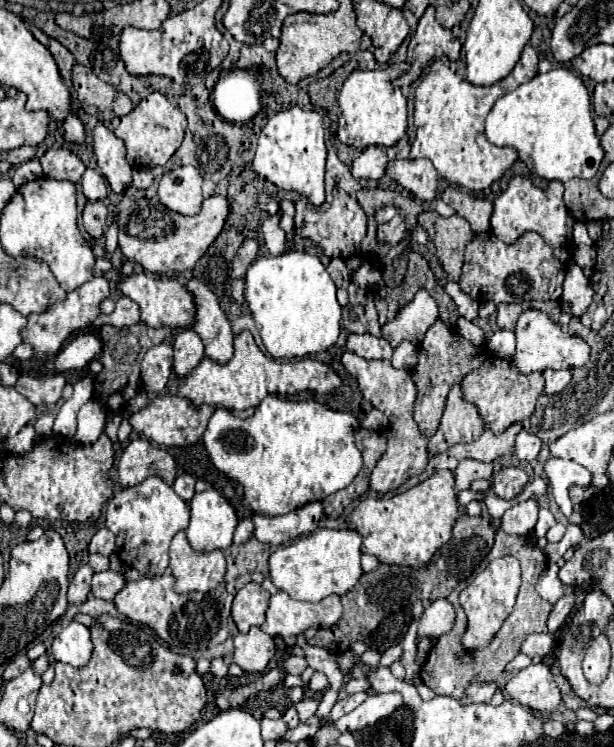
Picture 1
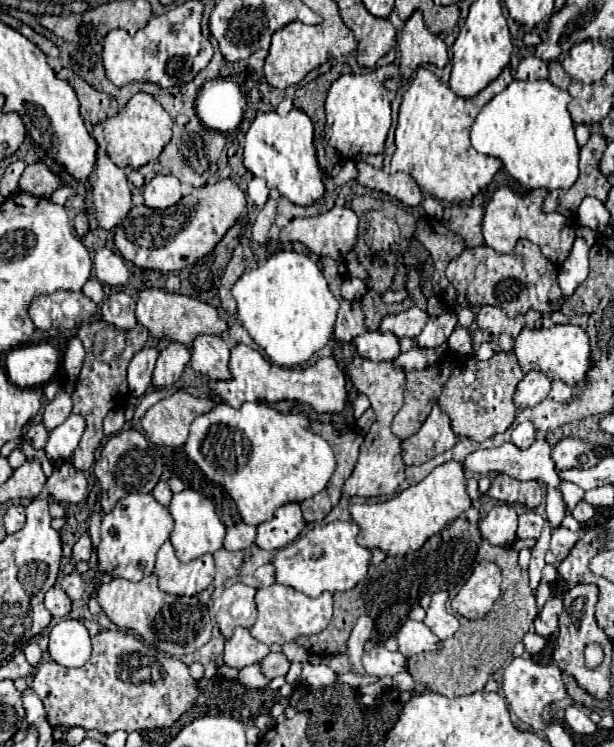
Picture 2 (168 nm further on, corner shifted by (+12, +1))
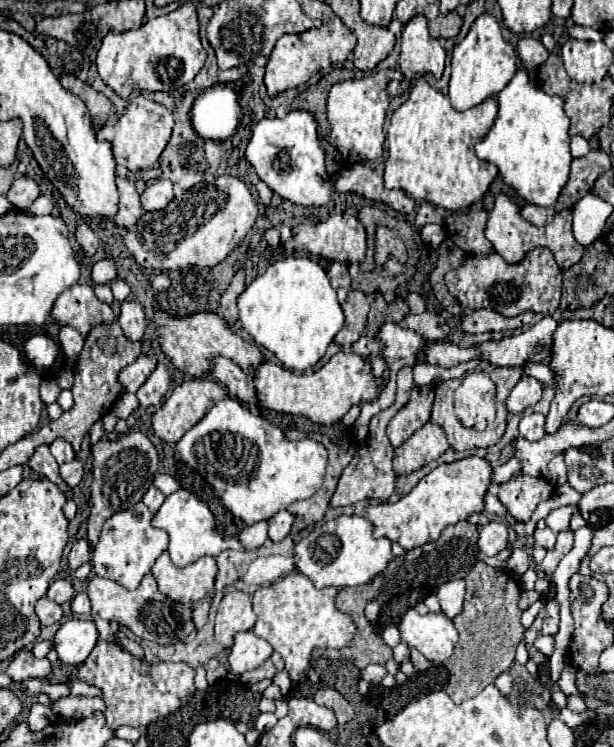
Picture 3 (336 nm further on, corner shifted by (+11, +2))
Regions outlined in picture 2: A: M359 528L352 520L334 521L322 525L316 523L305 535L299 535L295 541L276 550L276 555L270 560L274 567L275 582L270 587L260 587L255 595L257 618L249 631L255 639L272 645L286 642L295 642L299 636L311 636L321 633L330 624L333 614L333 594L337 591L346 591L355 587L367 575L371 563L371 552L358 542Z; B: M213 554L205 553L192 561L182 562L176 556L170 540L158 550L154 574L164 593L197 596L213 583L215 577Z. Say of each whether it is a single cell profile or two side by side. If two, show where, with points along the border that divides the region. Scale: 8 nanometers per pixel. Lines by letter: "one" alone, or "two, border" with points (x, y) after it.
A: two, border (275, 582), (300, 590), (306, 595), (313, 597), (325, 590), (333, 593)
B: one

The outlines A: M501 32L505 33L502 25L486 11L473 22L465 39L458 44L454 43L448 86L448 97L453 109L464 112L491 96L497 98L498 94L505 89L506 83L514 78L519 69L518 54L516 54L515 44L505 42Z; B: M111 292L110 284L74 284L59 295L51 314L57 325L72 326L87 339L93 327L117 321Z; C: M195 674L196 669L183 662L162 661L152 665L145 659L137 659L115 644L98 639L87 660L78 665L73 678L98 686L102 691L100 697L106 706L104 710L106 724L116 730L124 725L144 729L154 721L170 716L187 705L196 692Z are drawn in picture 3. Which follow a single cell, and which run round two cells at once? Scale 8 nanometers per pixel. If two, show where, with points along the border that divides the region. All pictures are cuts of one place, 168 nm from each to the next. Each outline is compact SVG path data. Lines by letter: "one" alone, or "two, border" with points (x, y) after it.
A: one
B: two, border (94, 285), (94, 293), (101, 300), (114, 305)
C: one

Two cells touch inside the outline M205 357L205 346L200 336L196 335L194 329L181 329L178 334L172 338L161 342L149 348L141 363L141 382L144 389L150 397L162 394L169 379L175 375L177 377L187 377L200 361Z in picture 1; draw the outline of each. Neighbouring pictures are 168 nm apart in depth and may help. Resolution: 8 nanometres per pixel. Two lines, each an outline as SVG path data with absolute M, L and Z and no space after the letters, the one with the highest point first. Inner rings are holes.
M181 329L172 338L173 373L177 377L187 377L205 357L205 346L194 329Z
M172 340L149 348L141 363L141 382L150 397L162 394L166 383L174 375Z

